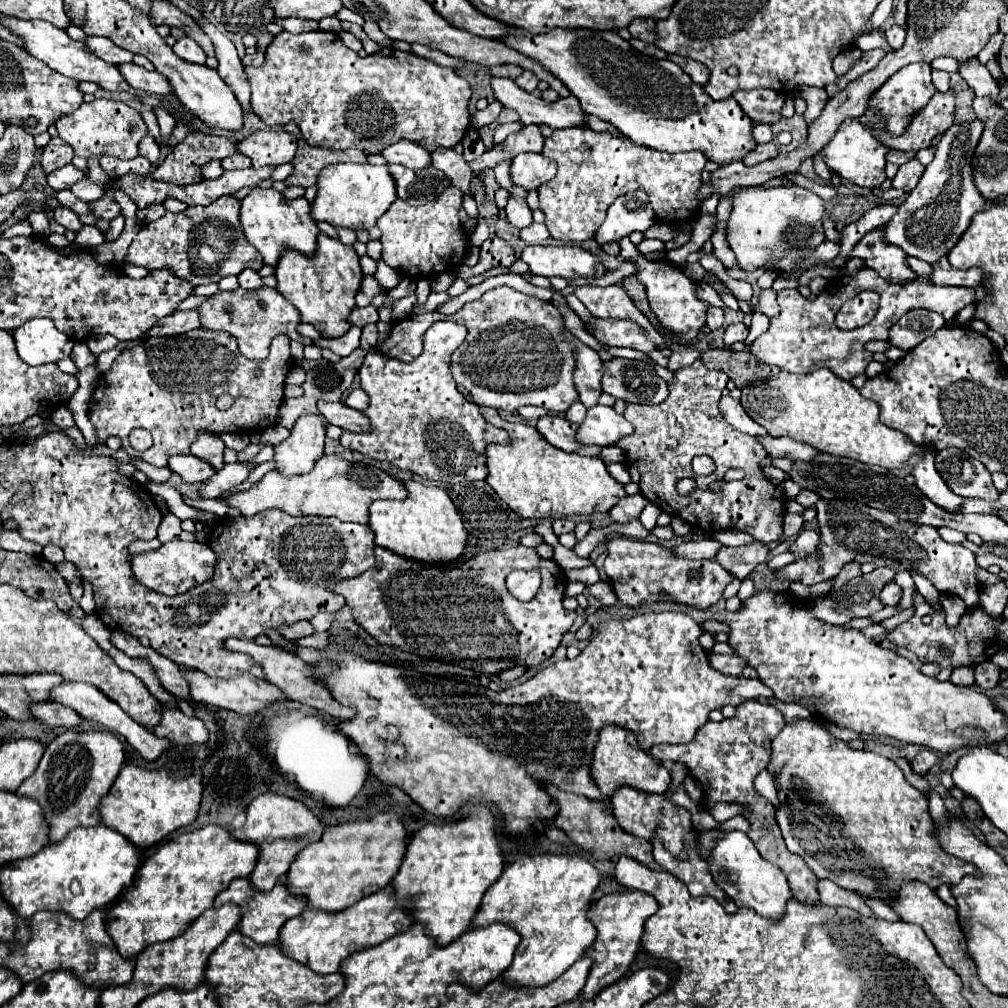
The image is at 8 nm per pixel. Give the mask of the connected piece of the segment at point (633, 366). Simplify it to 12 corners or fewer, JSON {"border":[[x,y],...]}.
{"border":[[602,361],[602,391],[654,405],[668,395],[650,363]]}

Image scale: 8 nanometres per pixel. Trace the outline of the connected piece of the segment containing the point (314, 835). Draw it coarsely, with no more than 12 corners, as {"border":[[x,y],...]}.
{"border":[[258,795],[244,827],[232,831],[258,845],[250,881],[272,889],[322,821],[302,803]]}

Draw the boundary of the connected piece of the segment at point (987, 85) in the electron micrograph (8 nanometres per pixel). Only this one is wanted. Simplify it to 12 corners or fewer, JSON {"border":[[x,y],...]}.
{"border":[[978,59],[962,63],[960,75],[976,97],[1000,103],[1000,85]]}

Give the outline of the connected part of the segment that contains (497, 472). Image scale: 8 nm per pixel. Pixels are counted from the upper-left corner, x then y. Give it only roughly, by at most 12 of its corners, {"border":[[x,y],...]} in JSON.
{"border":[[534,427],[486,447],[486,483],[522,517],[606,513],[626,495],[600,457]]}

